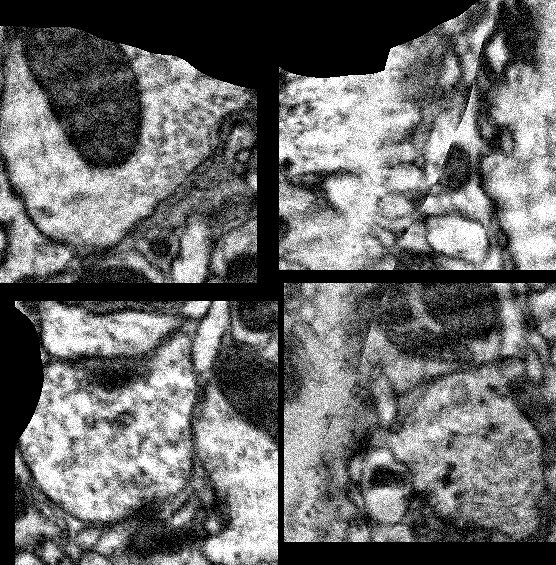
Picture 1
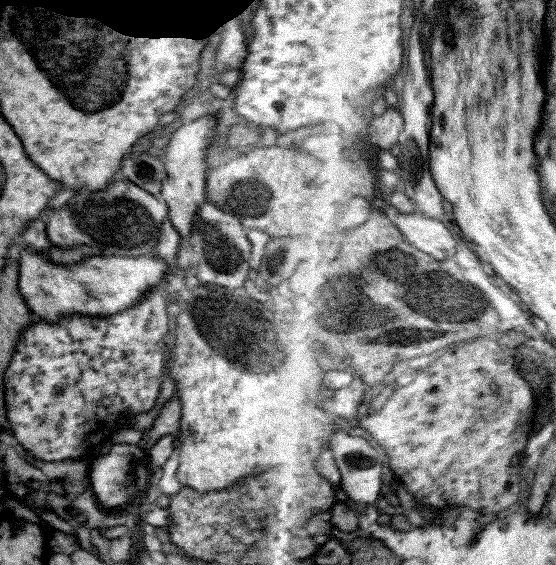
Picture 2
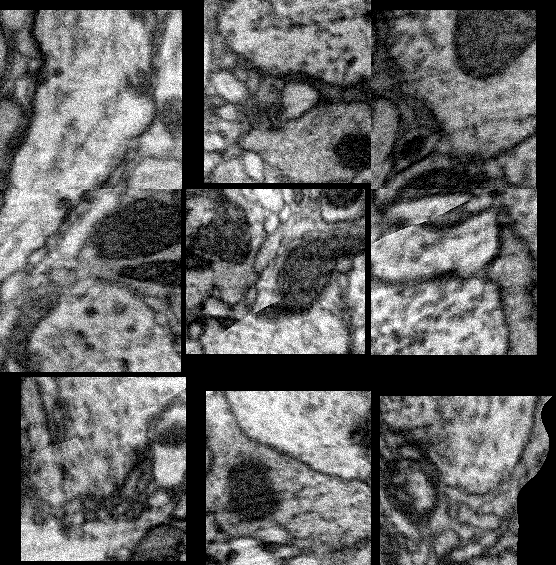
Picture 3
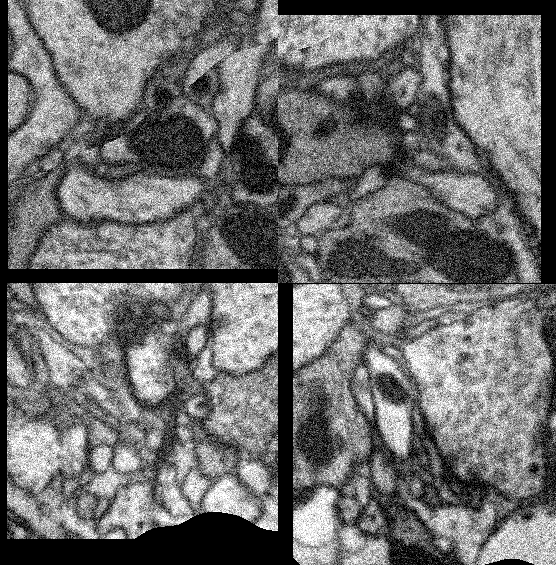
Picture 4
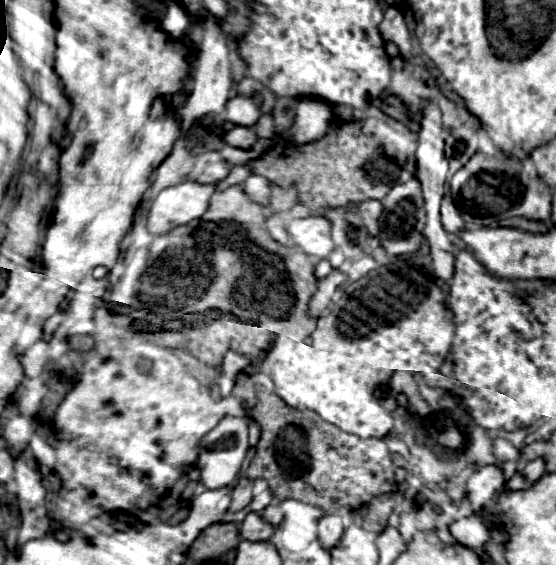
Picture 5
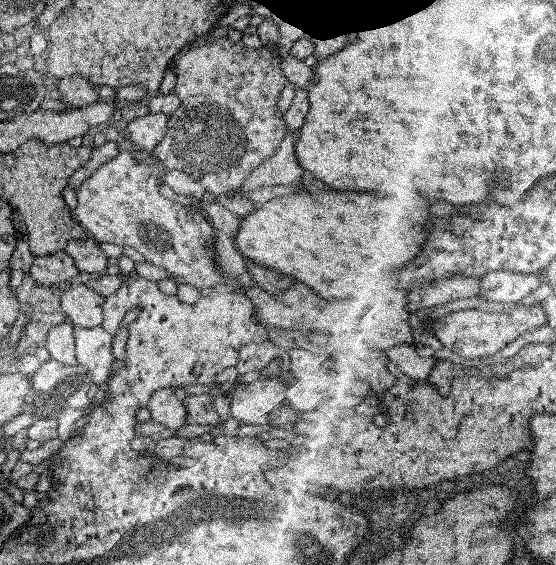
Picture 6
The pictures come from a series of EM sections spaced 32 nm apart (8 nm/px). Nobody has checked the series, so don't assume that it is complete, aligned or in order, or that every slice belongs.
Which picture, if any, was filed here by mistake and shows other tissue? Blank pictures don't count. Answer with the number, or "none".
6

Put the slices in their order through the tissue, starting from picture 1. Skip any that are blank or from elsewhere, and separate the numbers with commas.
1, 5, 3, 2, 4

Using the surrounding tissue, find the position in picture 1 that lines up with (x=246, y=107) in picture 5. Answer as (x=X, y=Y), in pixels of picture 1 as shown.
(x=401, y=172)

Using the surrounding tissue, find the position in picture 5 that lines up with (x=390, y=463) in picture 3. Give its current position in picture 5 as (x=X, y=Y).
(x=422, y=412)

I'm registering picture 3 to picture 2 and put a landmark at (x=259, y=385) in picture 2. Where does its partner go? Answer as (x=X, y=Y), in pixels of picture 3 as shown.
(x=256, y=327)

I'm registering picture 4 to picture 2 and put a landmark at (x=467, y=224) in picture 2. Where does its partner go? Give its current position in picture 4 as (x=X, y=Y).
(x=508, y=171)

